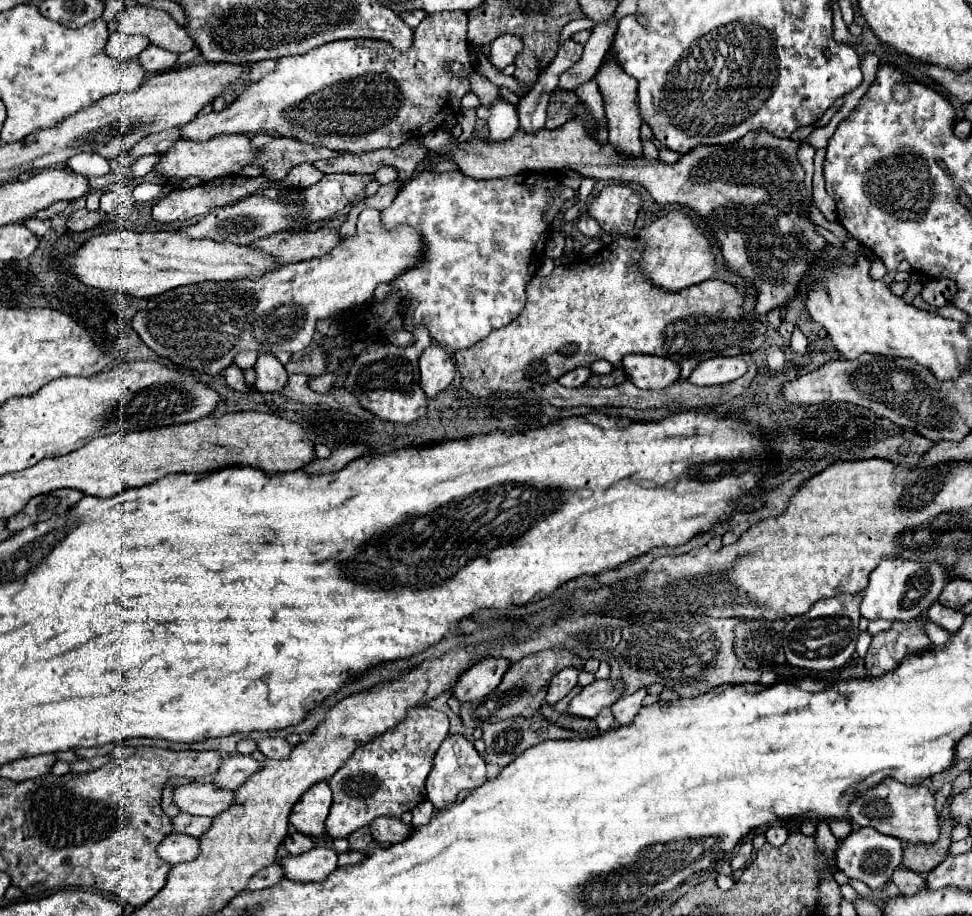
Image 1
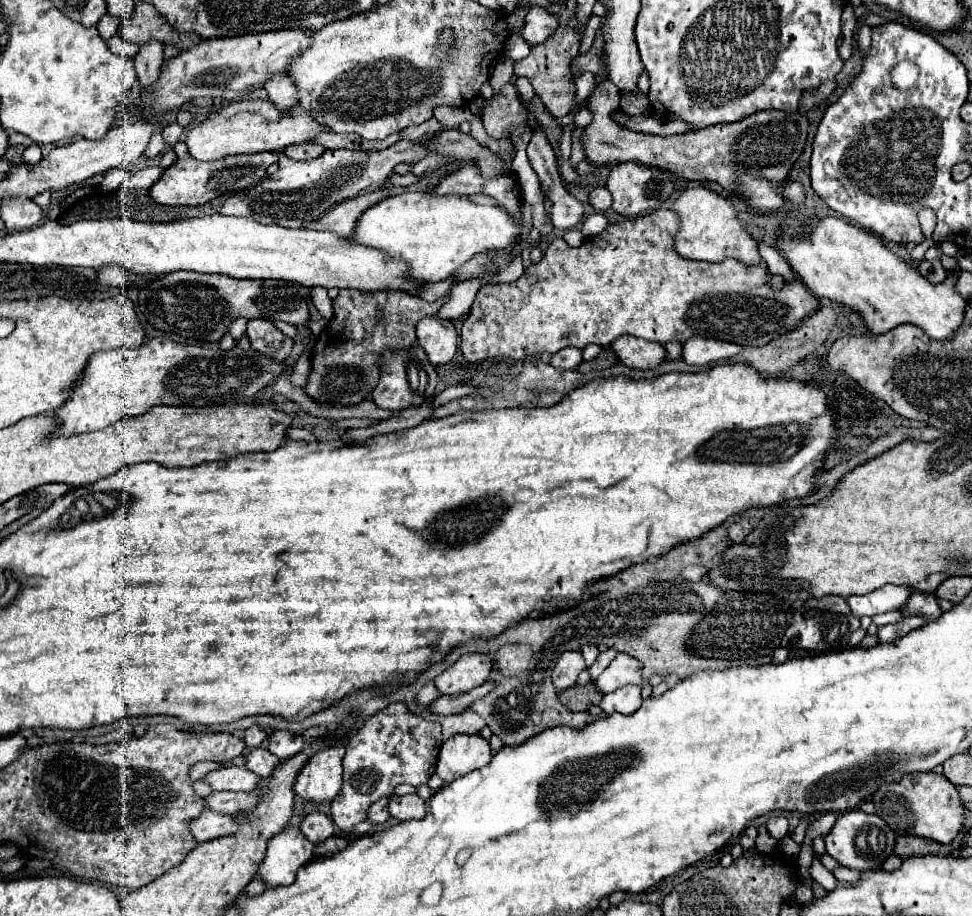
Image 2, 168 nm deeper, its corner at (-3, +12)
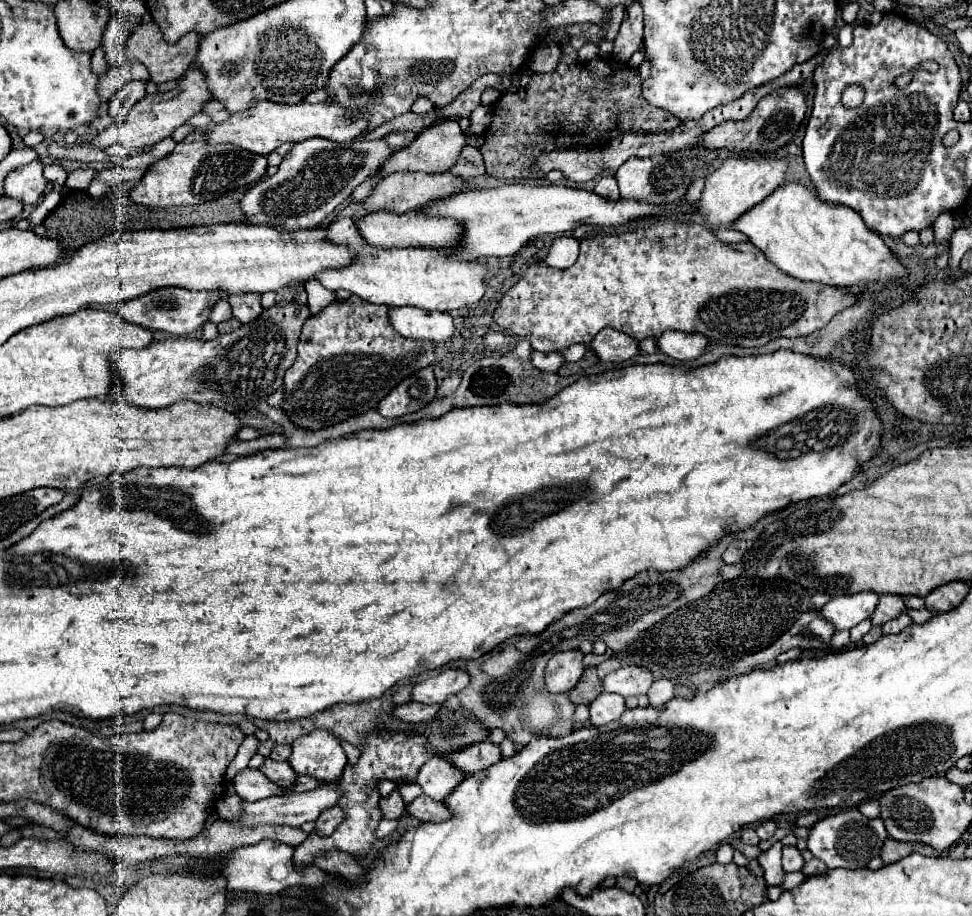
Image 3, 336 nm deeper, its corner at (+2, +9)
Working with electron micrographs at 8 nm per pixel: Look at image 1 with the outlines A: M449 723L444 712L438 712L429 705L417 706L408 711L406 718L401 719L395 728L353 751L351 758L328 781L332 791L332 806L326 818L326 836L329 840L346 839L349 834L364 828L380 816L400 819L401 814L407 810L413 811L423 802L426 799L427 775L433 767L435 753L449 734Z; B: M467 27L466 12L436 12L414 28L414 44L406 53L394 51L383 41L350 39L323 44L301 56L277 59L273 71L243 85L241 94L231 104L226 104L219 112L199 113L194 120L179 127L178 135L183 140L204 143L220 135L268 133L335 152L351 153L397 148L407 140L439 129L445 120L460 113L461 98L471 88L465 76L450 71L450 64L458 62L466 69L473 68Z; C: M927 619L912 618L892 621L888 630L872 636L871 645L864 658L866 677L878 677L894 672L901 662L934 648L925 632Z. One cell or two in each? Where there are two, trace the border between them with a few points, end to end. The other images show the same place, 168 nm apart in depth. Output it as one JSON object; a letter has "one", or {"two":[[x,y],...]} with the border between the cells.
{"A":"one","B":"one","C":"one"}

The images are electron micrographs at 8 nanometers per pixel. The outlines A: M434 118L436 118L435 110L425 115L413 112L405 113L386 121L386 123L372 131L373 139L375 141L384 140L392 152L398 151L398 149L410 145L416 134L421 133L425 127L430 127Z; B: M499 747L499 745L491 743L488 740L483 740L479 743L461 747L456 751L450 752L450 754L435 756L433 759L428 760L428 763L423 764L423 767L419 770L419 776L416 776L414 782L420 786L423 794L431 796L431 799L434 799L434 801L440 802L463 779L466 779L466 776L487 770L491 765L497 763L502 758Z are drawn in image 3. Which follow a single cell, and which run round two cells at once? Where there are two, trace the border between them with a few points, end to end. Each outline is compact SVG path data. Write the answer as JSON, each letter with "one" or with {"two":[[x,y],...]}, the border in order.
{"A":{"two":[[416,133],[414,131],[392,131],[384,139]]},"B":{"two":[[441,757],[455,766],[465,776]]}}

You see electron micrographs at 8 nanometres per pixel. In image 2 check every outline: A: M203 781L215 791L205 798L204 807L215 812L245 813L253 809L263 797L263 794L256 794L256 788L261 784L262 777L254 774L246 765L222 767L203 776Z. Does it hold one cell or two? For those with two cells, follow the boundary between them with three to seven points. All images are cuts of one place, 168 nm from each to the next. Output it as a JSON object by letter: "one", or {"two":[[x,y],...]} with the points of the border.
{"A":{"two":[[255,789],[249,791],[235,791],[231,789],[215,791]]}}

